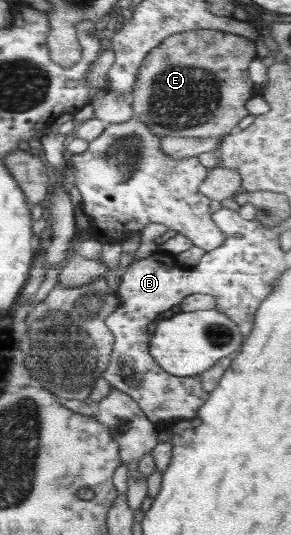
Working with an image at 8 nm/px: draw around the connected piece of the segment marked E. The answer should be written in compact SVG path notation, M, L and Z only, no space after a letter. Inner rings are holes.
M213 28L176 33L175 35L165 38L165 40L161 41L159 46L153 48L153 51L145 56L145 60L141 62L141 68L139 68L139 72L137 72L137 80L135 80L135 86L133 86L133 93L131 95L132 111L134 112L135 117L142 123L145 123L145 126L153 134L156 134L161 138L187 137L187 131L193 129L193 127L205 127L207 131L203 131L203 135L217 135L217 137L219 137L219 135L225 137L229 135L229 133L234 132L237 130L240 121L245 118L246 115L249 115L245 103L247 103L251 97L255 96L254 83L251 81L248 71L251 60L257 57L254 41L255 40L234 33L213 30Z

